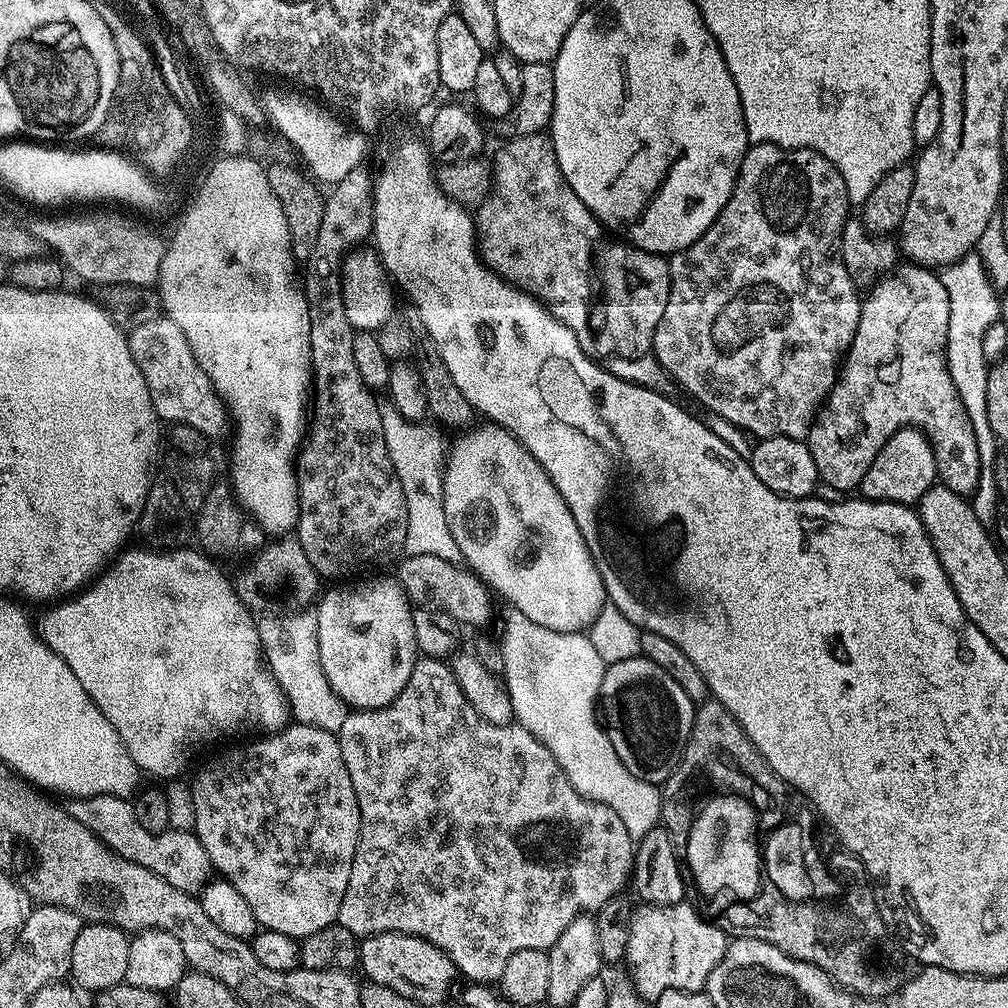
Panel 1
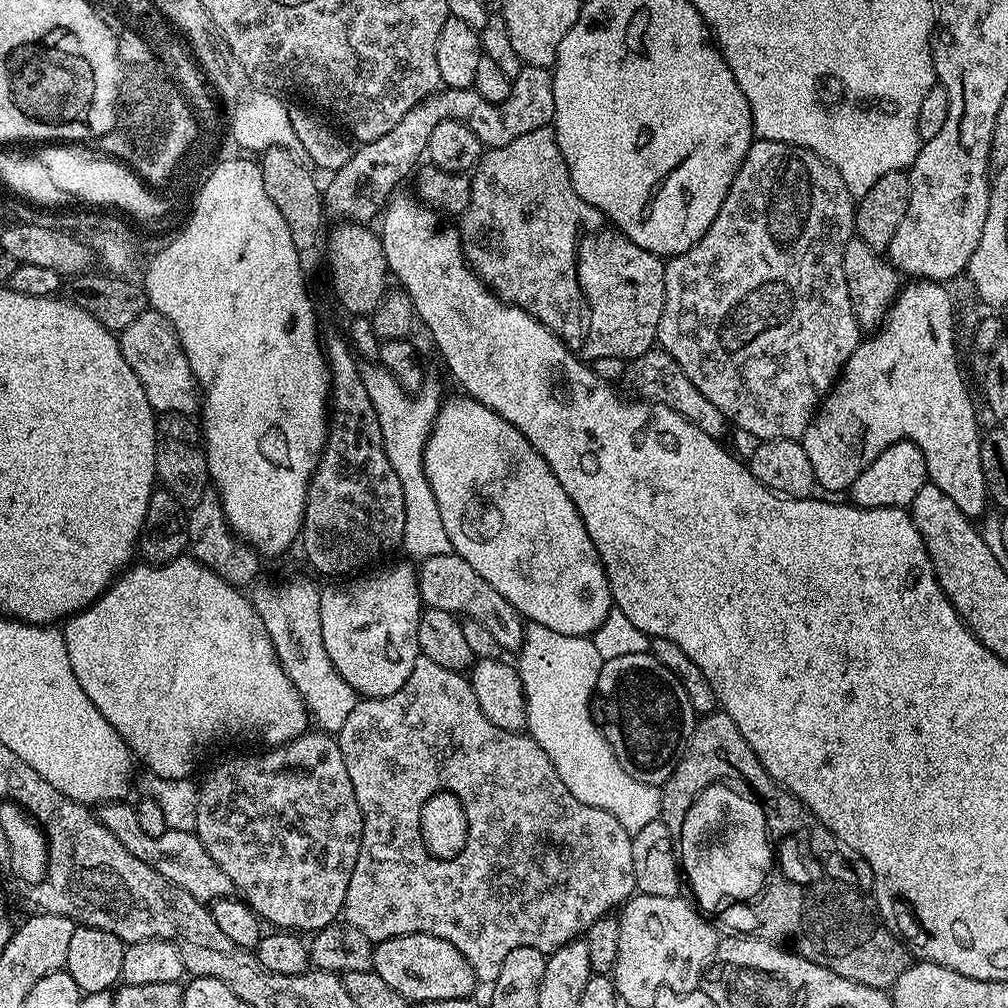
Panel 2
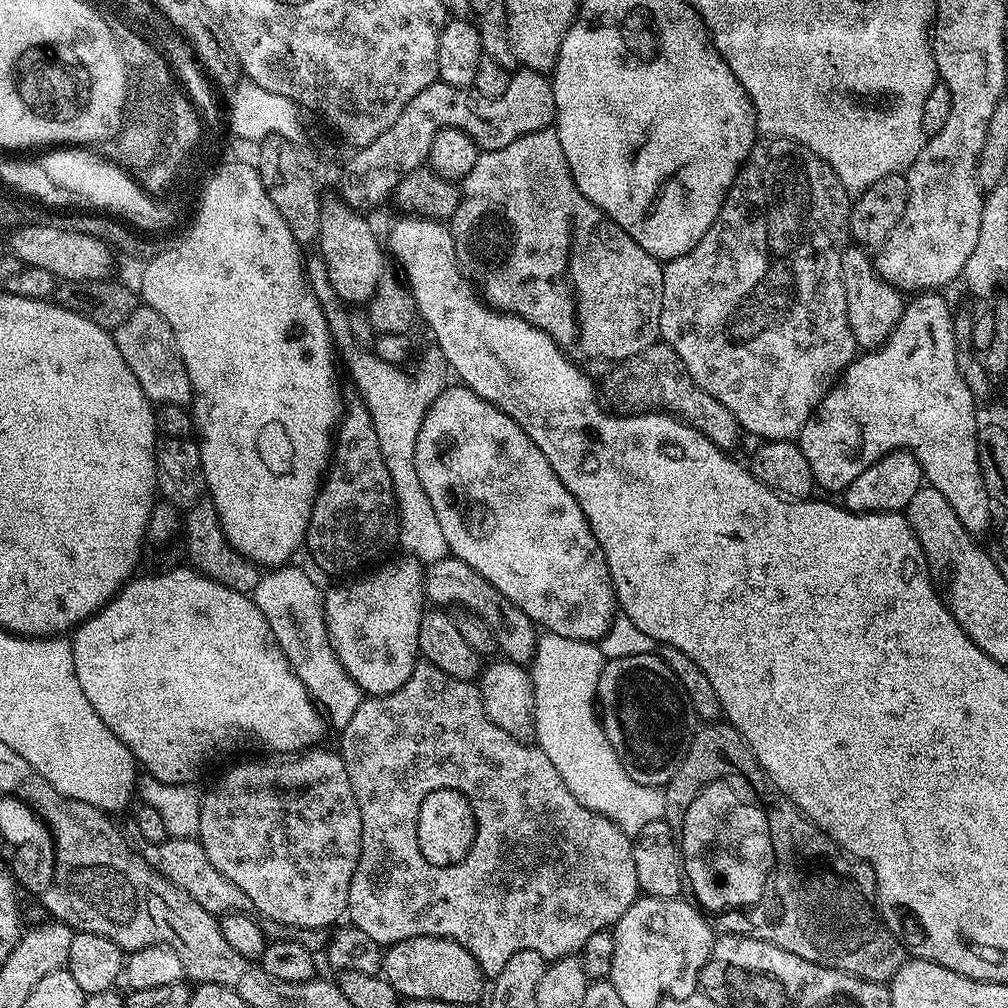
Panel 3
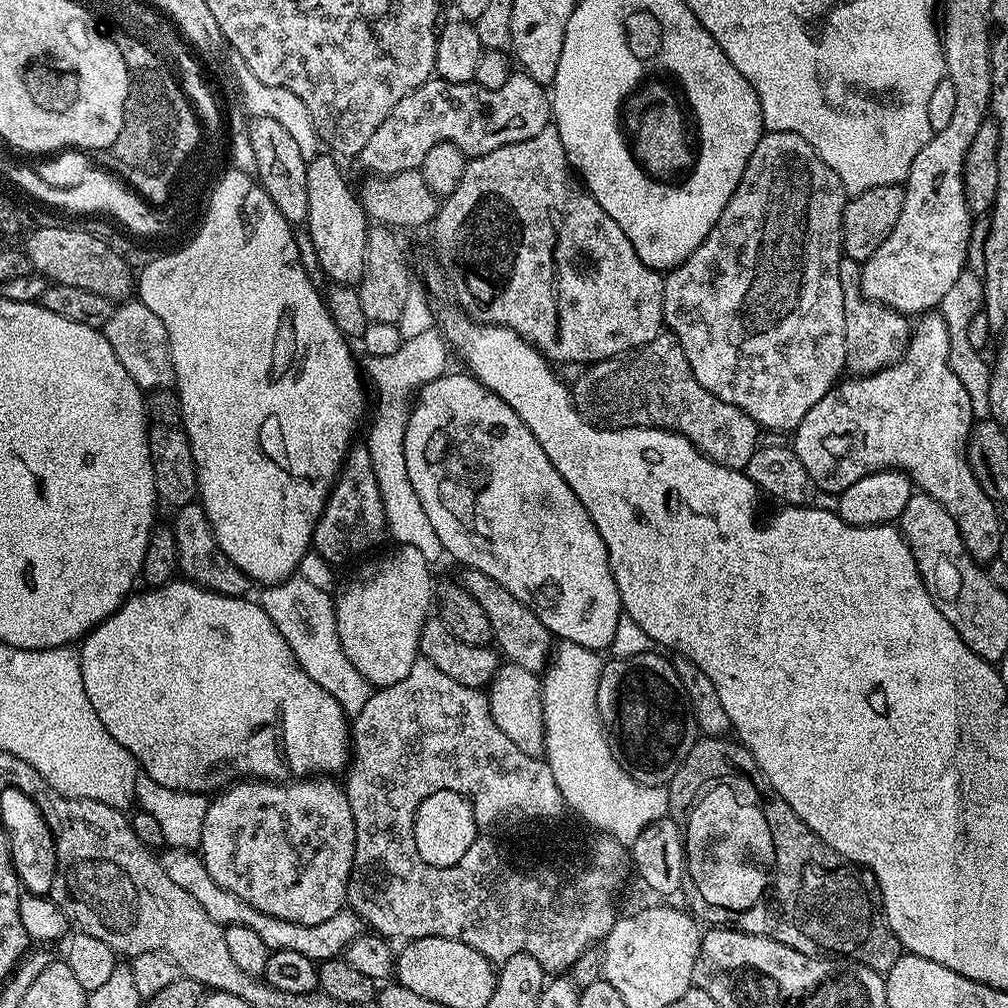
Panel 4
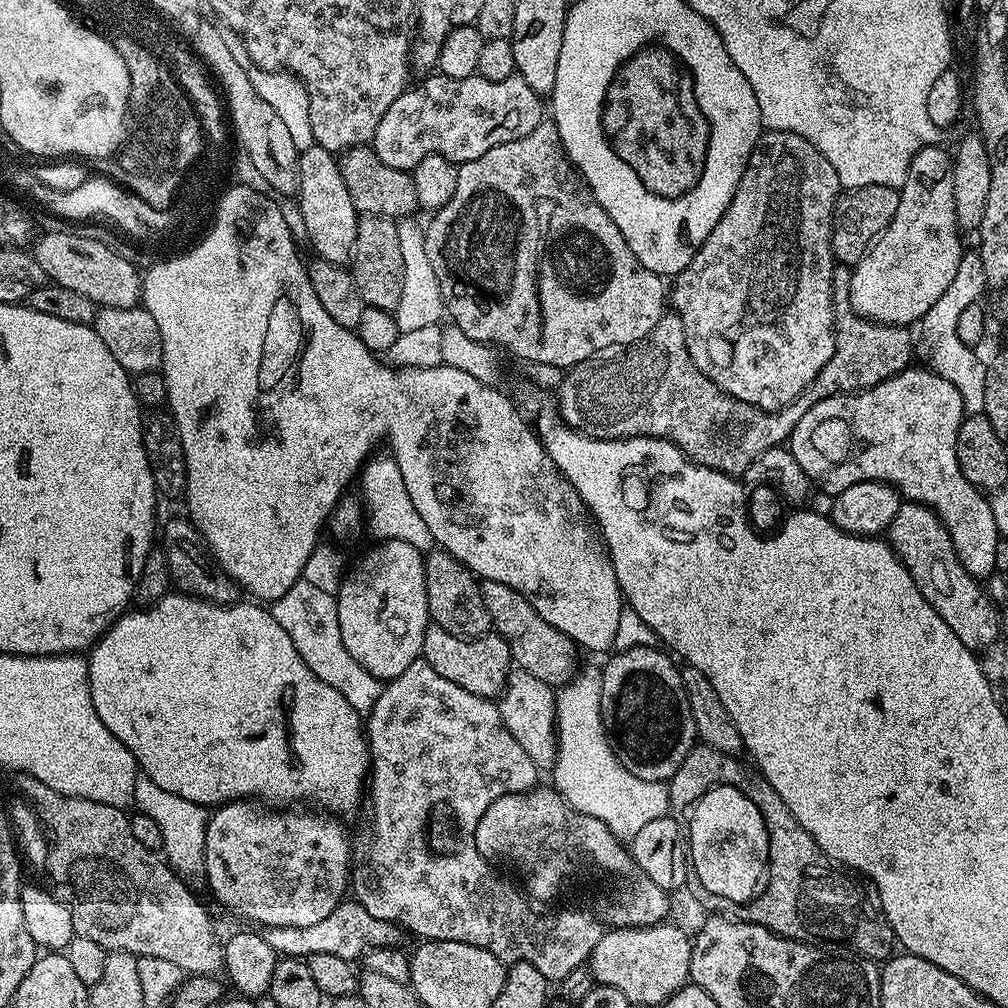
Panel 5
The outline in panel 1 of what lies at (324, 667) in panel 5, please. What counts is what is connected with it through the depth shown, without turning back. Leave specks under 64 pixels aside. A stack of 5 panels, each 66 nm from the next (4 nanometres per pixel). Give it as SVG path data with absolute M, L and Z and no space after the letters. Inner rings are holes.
M288 610L283 614L285 616L272 616L269 620L259 621L260 647L264 649L264 659L272 671L272 677L288 699L291 719L298 724L309 724L327 732L339 733L350 709L330 686L322 670L315 611Z

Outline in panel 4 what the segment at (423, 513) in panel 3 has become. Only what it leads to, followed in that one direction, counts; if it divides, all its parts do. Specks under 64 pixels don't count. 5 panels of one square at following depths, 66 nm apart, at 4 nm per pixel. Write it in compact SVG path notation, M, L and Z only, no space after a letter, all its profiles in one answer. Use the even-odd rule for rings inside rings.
M432 328L403 341L400 348L394 350L394 354L386 354L386 358L365 355L362 360L362 372L367 383L376 387L376 409L372 412L372 429L368 432L366 447L384 503L387 535L393 536L397 545L414 546L414 550L418 550L422 558L430 562L436 562L439 556L443 557L445 551L438 534L434 534L430 517L426 510L422 510L422 502L418 502L418 494L414 494L414 486L410 486L410 474L406 474L404 438L414 397L421 388L449 371L448 352L450 354L450 348L443 331Z

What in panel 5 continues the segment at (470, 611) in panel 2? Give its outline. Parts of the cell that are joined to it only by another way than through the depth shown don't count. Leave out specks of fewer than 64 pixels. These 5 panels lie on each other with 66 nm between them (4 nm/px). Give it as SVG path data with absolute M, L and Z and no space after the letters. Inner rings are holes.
M484 580L480 590L485 610L492 619L491 627L495 635L506 642L516 668L526 670L534 674L534 678L542 678L542 682L553 686L563 686L576 675L577 644L562 634L562 630L554 630L554 626L550 626L550 622L546 622L546 618L542 618L538 610L534 610L534 606L530 606L530 602L518 594L518 590L493 580Z

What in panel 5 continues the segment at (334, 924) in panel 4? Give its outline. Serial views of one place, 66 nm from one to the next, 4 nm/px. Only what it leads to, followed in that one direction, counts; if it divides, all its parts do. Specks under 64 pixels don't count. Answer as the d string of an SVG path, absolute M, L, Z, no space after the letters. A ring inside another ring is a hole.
M345 898L326 918L313 922L311 926L270 926L263 929L263 936L280 958L307 958L314 954L334 954L343 960L359 961L370 948L394 948L401 943L401 929L390 922L382 922L382 918L374 918L374 914L366 914L366 906L362 906L355 898Z

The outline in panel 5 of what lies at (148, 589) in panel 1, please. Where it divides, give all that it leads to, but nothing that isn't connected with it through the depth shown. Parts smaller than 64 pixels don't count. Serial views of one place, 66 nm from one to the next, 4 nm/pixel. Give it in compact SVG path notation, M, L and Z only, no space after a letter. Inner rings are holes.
M169 594L163 596L156 604L141 607L139 609L141 612L132 612L133 610L125 611L124 615L120 619L115 620L112 627L92 645L90 655L87 657L90 698L94 702L94 710L98 710L98 718L102 718L106 730L110 730L110 734L114 734L114 738L118 738L118 742L122 742L122 746L126 746L126 750L130 750L130 754L134 754L137 769L143 775L148 776L150 782L154 782L154 786L162 786L162 790L170 790L170 794L178 794L178 798L187 798L189 802L198 802L205 806L219 806L222 804L230 804L234 800L252 800L253 798L259 798L268 806L296 806L299 805L296 803L301 800L304 803L301 805L308 806L308 803L317 804L318 807L325 808L325 810L320 810L328 814L354 811L359 804L361 807L362 801L365 799L366 781L370 775L368 737L366 735L365 725L362 723L361 713L356 712L354 706L350 706L350 702L346 702L346 698L342 698L342 694L338 694L338 690L334 690L334 686L330 686L327 682L322 682L322 678L318 678L318 674L314 674L314 670L310 670L310 666L306 666L306 662L302 662L302 654L298 654L298 650L294 650L294 642L290 642L290 634L286 634L286 630L282 630L282 626L278 626L278 622L272 617L272 613L267 607L261 606L256 602L248 602L252 604L244 603L211 604L210 601L200 600L197 596Z

